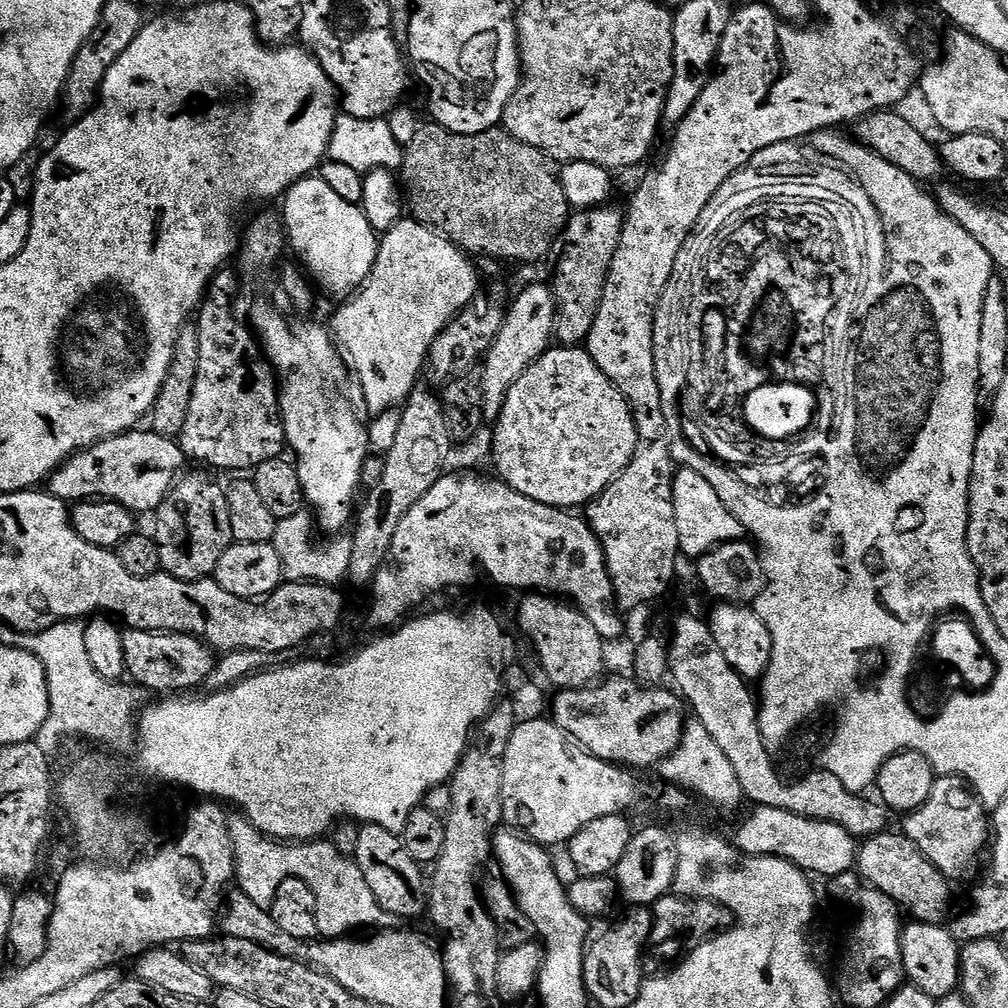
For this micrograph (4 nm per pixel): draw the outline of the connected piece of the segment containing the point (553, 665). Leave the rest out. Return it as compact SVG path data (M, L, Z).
M528 594L525 596L528 597L520 604L520 632L532 643L532 648L536 651L537 658L540 659L540 668L544 671L545 678L553 684L553 689L578 690L579 688L593 687L605 675L603 672L606 641L598 634L598 630L594 630L590 618L586 618L586 614L582 614L579 608L571 603L551 594Z

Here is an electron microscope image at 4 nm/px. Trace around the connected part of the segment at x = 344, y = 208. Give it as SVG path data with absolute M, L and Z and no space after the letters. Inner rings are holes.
M316 174L292 185L284 193L282 203L287 243L291 251L296 251L307 275L332 296L351 297L368 281L380 249L378 233L370 226L363 207L345 202Z

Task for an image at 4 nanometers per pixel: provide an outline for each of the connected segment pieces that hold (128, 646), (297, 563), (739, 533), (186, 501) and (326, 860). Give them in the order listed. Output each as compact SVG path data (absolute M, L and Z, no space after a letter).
M128 628L122 635L121 644L127 675L152 694L184 694L199 689L196 687L207 681L217 662L213 649L204 641L181 632L143 632Z
M301 509L298 514L292 514L288 518L277 521L272 539L272 545L278 551L278 558L282 561L282 572L287 583L317 583L338 586L342 580L346 580L349 572L351 551L353 549L353 538L351 533L339 533L333 535L326 546L320 548L314 544L314 530L316 522L313 515L307 509Z
M680 468L672 478L672 505L674 506L674 523L678 525L678 546L680 556L699 558L705 556L719 544L729 544L735 540L745 539L746 533L742 522L734 518L728 505L714 494L714 486L702 478L693 468Z
M190 472L177 479L164 503L156 507L154 513L154 519L156 519L154 543L160 549L160 568L167 575L179 580L193 581L211 577L218 566L218 558L222 558L222 554L234 541L230 530L230 512L226 506L225 485L223 483L215 484L210 477L203 476L200 472Z
M243 815L231 817L228 825L230 838L234 842L236 874L239 891L246 894L258 906L269 909L276 891L284 879L302 879L313 891L317 906L317 930L324 938L344 938L355 928L372 930L389 923L388 913L382 910L374 890L366 884L362 870L355 859L344 856L324 838L311 842L281 842L273 840L258 831Z

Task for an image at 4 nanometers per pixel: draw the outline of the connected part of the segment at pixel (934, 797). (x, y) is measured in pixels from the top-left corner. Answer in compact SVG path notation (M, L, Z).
M940 776L930 790L930 798L918 810L903 817L902 834L926 854L942 875L953 881L968 876L990 844L990 812L966 787L963 776Z

